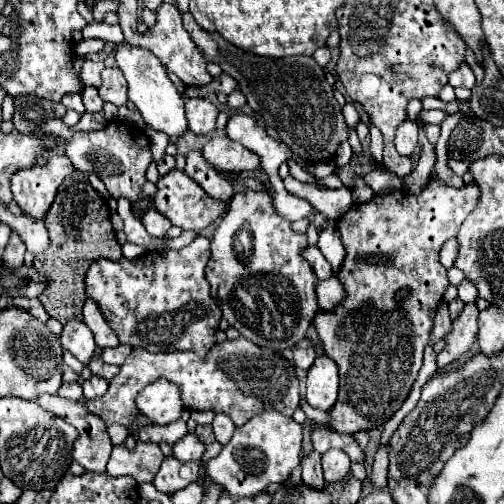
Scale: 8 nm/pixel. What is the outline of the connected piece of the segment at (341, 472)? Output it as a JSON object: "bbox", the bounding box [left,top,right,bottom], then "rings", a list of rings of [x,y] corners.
{"bbox":[322,449,350,483],"rings":[[[330,449],[328,453],[322,455],[322,469],[326,483],[340,481],[350,471],[350,457],[342,449]]]}

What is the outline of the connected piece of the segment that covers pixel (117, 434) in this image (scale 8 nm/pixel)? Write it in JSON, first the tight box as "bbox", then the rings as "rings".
{"bbox":[107,423,129,445],"rings":[[[113,423],[107,426],[107,432],[113,445],[124,444],[129,435],[128,430],[120,423]]]}

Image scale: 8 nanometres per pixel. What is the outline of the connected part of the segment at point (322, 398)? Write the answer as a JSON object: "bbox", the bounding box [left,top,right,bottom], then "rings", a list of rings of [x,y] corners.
{"bbox":[304,355,338,411],"rings":[[[318,355],[308,371],[304,397],[316,409],[330,411],[338,397],[338,367],[328,355]]]}

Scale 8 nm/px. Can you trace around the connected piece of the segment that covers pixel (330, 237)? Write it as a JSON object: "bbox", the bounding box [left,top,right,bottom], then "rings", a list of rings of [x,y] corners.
{"bbox":[318,223,344,269],"rings":[[[330,223],[330,227],[320,233],[318,247],[324,253],[324,257],[330,261],[330,265],[336,269],[340,259],[344,259],[344,247],[342,247],[342,241],[340,241],[340,233],[336,233],[334,223]]]}

